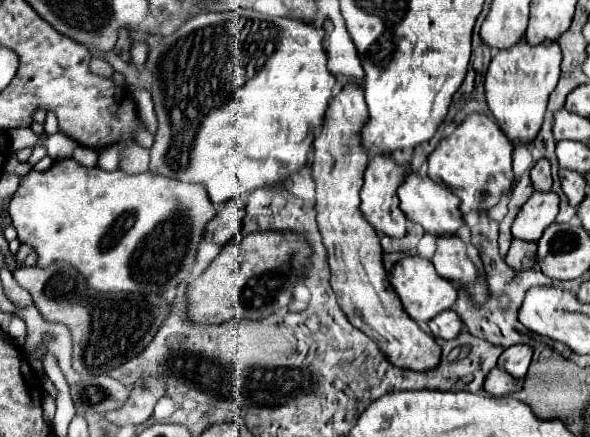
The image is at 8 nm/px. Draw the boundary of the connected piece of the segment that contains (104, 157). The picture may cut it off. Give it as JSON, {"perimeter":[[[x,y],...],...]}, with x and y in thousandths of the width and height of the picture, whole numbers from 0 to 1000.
{"perimeter":[[[188,332],[181,336],[178,346],[171,346],[166,357],[166,382],[171,387],[181,387],[181,391],[195,391],[202,382],[202,350],[205,341],[198,332]]]}

